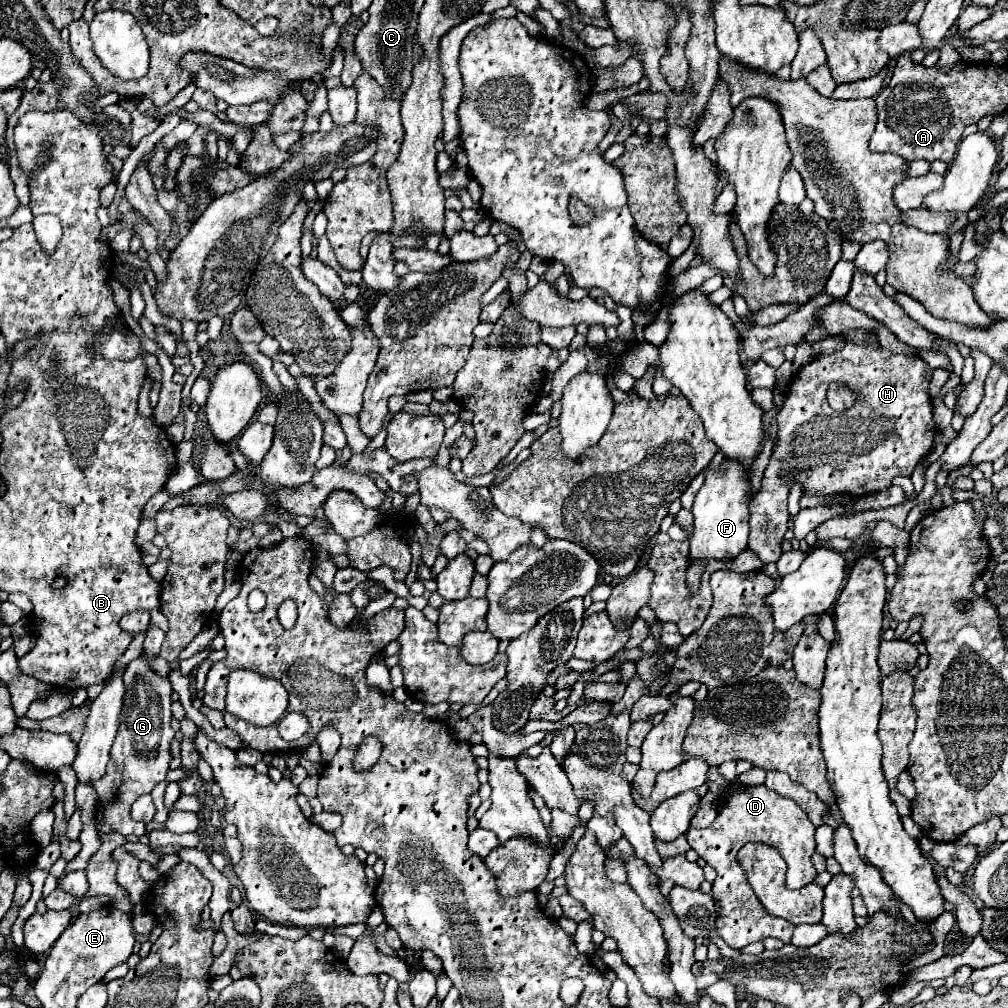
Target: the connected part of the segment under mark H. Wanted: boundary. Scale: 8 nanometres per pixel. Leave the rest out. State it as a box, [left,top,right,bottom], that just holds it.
[749,340,937,564]

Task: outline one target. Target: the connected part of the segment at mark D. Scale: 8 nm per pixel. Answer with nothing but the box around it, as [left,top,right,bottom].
[687,784,817,948]

